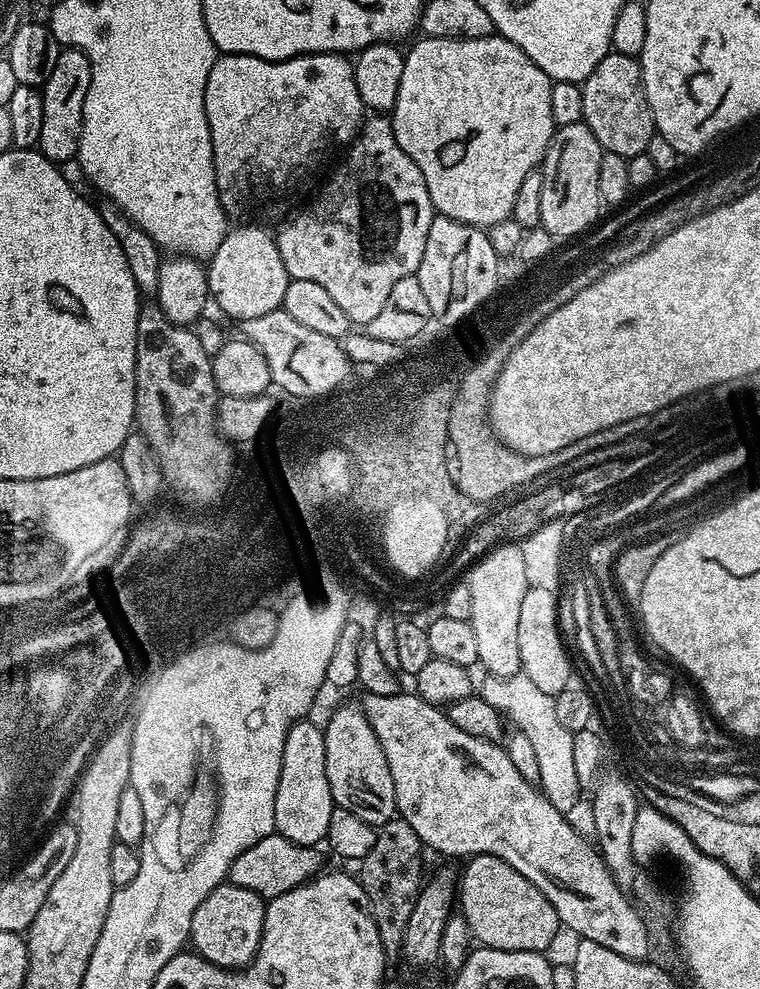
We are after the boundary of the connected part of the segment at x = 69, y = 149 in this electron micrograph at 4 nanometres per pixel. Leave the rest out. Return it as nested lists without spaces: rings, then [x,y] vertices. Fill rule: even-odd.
[[[71,46],[61,47],[58,62],[54,62],[54,70],[50,70],[50,78],[42,86],[42,134],[38,151],[46,159],[53,162],[71,161],[80,149],[82,106],[86,102],[86,90],[90,90],[91,81],[92,63],[86,58],[86,54]]]

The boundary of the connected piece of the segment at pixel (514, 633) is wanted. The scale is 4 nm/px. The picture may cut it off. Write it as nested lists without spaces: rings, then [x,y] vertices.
[[[512,542],[493,548],[468,569],[466,582],[470,586],[470,610],[472,611],[468,620],[474,626],[474,635],[478,641],[479,667],[485,668],[483,671],[489,676],[521,675],[518,618],[522,615],[522,598],[526,598],[526,590],[529,588],[522,548]]]

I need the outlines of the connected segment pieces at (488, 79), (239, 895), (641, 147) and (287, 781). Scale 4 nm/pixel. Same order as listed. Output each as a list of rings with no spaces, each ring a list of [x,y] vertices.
[[[499,34],[469,40],[429,36],[420,38],[412,49],[407,49],[402,70],[402,86],[398,86],[398,98],[396,105],[392,107],[390,119],[394,138],[398,138],[398,146],[402,146],[402,150],[406,150],[410,158],[414,158],[414,166],[422,170],[422,178],[426,178],[426,190],[430,194],[430,202],[439,215],[454,218],[463,224],[473,224],[476,228],[485,230],[491,224],[497,224],[511,217],[514,210],[514,198],[518,198],[518,189],[522,186],[523,179],[526,178],[526,174],[537,171],[538,165],[548,152],[552,133],[558,127],[554,122],[554,114],[550,114],[550,90],[553,83],[521,48],[514,46],[514,42],[510,42]]]
[[[227,882],[218,887],[194,910],[190,944],[204,959],[220,968],[239,970],[256,957],[256,951],[264,929],[265,897],[254,894],[254,890],[242,890]]]
[[[615,50],[608,53],[594,66],[594,70],[582,81],[582,110],[584,111],[583,124],[598,138],[601,148],[610,154],[622,157],[637,156],[646,152],[652,135],[656,134],[656,123],[644,93],[644,75],[640,72],[640,61],[635,56],[627,56]]]
[[[312,718],[297,720],[288,727],[286,746],[282,746],[282,770],[274,798],[276,832],[295,844],[319,845],[327,837],[333,807],[330,782],[326,778],[323,727]]]

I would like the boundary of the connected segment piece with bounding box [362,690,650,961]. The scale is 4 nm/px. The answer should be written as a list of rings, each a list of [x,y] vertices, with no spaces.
[[[401,690],[389,696],[364,692],[362,707],[382,746],[382,754],[386,754],[390,778],[394,778],[399,819],[414,826],[414,834],[418,834],[421,845],[428,850],[433,848],[444,856],[502,858],[502,862],[514,866],[522,878],[534,882],[534,886],[546,894],[550,906],[554,906],[561,925],[567,931],[569,928],[577,932],[577,937],[606,946],[607,950],[624,958],[647,961],[650,956],[648,925],[644,923],[644,917],[636,905],[616,885],[616,879],[605,866],[595,843],[587,835],[584,837],[568,821],[571,819],[565,813],[554,810],[554,806],[550,806],[548,799],[539,787],[534,786],[533,781],[518,774],[514,762],[510,762],[507,751],[499,743],[474,738],[474,734],[458,730],[458,726],[450,722],[447,711],[426,702],[419,694],[409,692]]]

